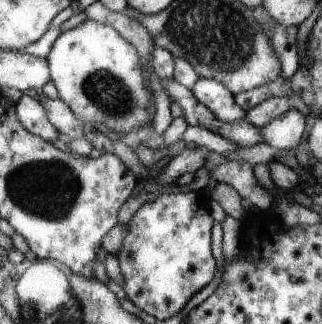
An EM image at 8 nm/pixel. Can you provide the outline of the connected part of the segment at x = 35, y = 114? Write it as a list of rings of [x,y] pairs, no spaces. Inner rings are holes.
[[[23,94],[16,103],[16,114],[24,127],[36,136],[41,136],[51,143],[58,139],[60,131],[48,119],[44,107],[35,98]]]

